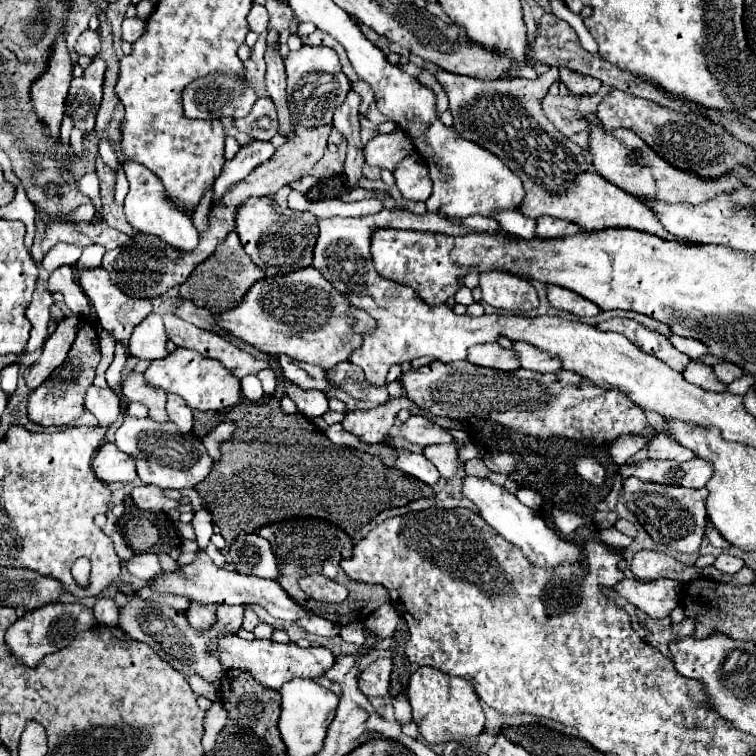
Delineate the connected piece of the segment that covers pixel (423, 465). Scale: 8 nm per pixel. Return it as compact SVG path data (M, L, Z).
M398 450L398 460L396 460L398 468L430 486L436 486L440 480L440 472L436 470L436 466L426 460L422 454L412 454L412 452L402 452Z

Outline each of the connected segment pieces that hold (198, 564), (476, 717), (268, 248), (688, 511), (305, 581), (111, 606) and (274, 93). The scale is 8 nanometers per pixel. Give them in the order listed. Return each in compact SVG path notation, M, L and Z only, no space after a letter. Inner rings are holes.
M204 550L196 552L196 560L192 564L180 566L174 572L164 572L164 578L152 578L150 588L156 592L184 596L198 604L258 604L258 606L266 608L270 616L286 620L286 622L314 616L310 610L304 610L298 602L294 602L294 598L288 598L288 594L284 594L284 588L278 582L230 572L226 568L218 568L218 566L214 566L214 562L208 558L208 554Z
M422 666L410 676L408 700L412 706L414 722L428 744L440 744L450 740L462 740L464 736L476 736L484 730L484 710L474 692L474 686L466 678L444 676L436 668Z
M250 198L236 216L236 230L246 254L256 266L260 266L266 276L290 274L294 270L312 264L312 246L316 244L316 216L312 212L282 210L270 198Z
M626 478L622 492L628 510L644 526L650 538L670 550L680 554L696 554L704 536L706 522L706 488L680 488L680 486L660 486L656 482L640 482L640 478Z
M308 575L300 579L300 588L307 598L320 602L342 602L348 596L348 590L322 575Z
M100 598L94 604L94 616L104 626L116 626L118 624L118 608L112 598Z
M270 28L266 36L266 86L268 94L274 100L278 108L278 122L280 122L280 134L286 138L294 138L296 132L292 128L288 102L286 102L286 82L284 82L284 60L278 52L278 30Z

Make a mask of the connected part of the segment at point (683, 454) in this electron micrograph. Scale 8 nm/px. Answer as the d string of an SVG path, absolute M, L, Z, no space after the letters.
M658 434L656 438L652 438L646 446L648 450L648 458L656 458L656 460L678 460L678 462L686 462L692 460L696 454L684 446L680 446L670 434Z

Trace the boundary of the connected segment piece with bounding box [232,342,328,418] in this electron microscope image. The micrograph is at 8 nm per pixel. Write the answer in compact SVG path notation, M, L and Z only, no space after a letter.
M232 342L232 344L238 346L240 350L248 350L248 354L256 354L258 358L268 358L268 370L272 370L276 374L276 380L282 382L284 394L294 400L300 414L304 414L308 418L318 418L328 410L328 398L320 390L300 390L298 386L292 386L292 382L288 382L284 378L284 374L276 370L278 362L272 354L260 354L260 350L252 350L252 346L240 346L240 342Z

